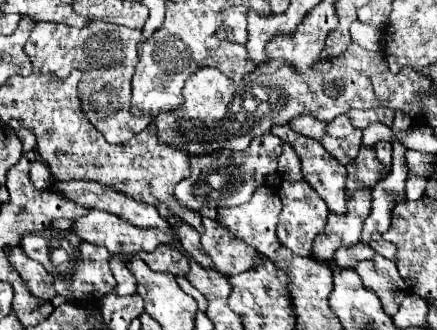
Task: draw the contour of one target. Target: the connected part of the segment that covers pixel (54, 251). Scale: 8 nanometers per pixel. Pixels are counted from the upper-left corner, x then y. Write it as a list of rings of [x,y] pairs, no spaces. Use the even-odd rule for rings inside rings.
[[[44,228],[40,234],[24,234],[20,246],[24,252],[38,260],[54,278],[54,288],[62,296],[70,296],[76,302],[96,302],[102,296],[106,296],[112,286],[116,286],[116,280],[108,266],[108,250],[104,246],[94,246],[90,242],[80,240],[76,234],[56,228]]]

